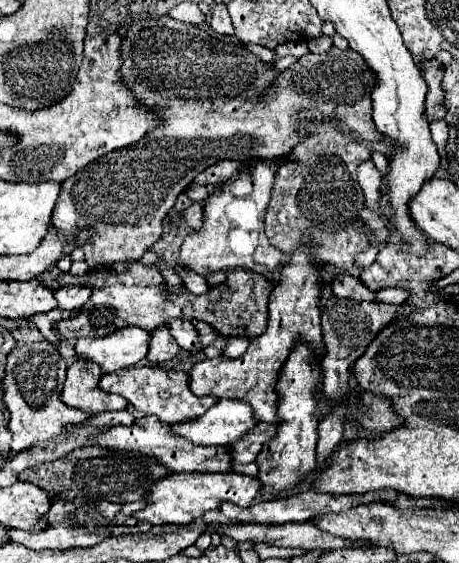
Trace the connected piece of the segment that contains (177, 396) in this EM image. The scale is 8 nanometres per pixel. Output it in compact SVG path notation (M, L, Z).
M142 366L142 368L126 368L114 374L104 374L100 380L100 388L112 394L124 396L136 410L144 414L156 414L160 420L168 424L176 422L192 422L200 418L210 406L218 402L218 398L198 398L190 392L188 386L190 374L186 372L176 372L176 370L166 370L166 368L156 368L156 366Z

